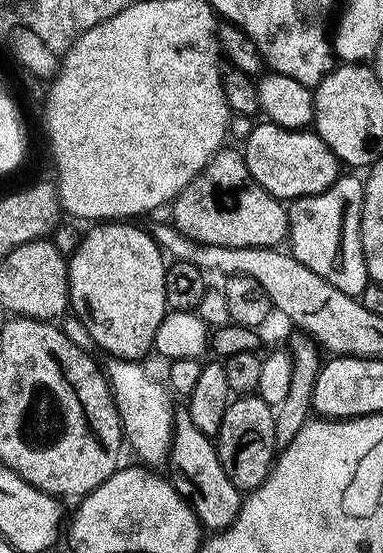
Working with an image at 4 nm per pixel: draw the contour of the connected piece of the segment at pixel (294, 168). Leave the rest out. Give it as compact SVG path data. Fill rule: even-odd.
M270 123L256 124L255 130L247 141L242 142L241 152L249 167L249 175L269 195L278 197L284 203L290 203L299 197L312 197L325 191L341 175L341 162L333 155L333 151L323 142L318 133L307 129L286 129Z

